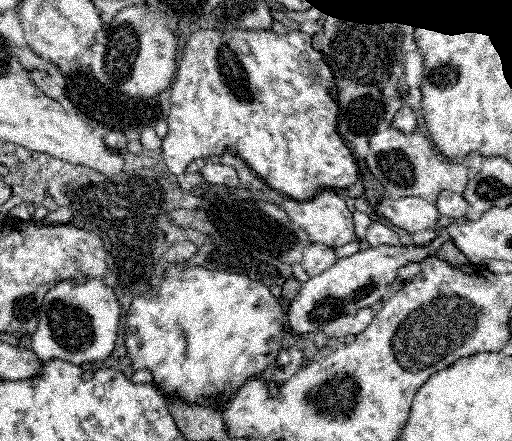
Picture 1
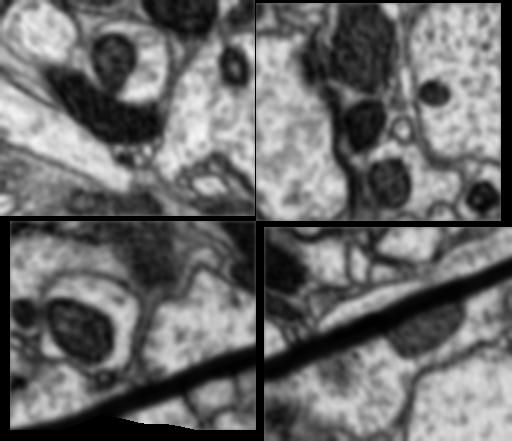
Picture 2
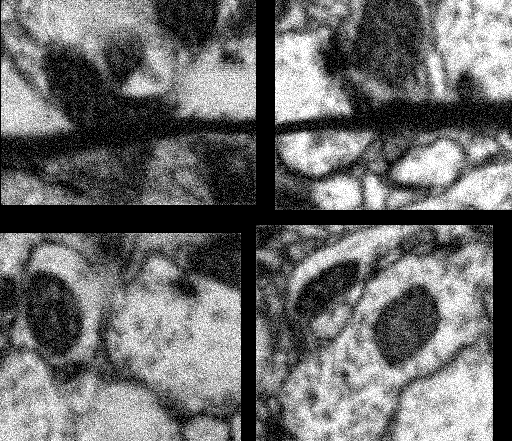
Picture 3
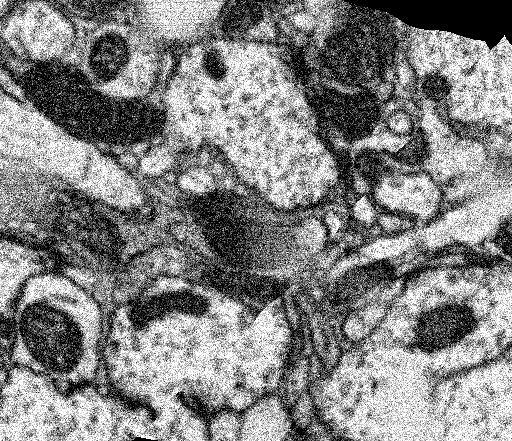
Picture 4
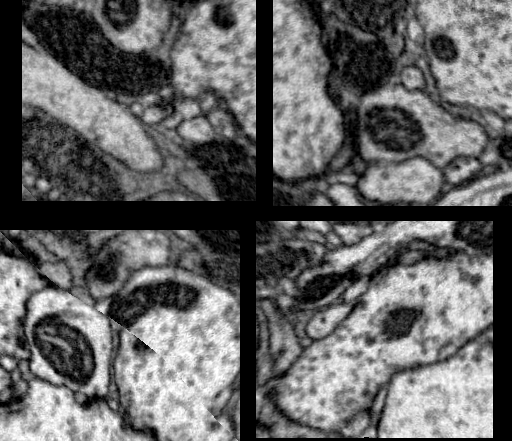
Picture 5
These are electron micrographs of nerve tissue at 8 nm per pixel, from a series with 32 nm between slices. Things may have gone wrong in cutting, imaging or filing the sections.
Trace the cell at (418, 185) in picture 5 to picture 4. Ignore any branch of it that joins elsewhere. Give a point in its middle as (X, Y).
(417, 196)

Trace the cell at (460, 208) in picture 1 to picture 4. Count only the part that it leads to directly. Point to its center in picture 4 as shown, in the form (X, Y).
(461, 188)

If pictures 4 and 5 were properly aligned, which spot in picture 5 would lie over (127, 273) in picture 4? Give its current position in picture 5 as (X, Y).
(105, 267)

